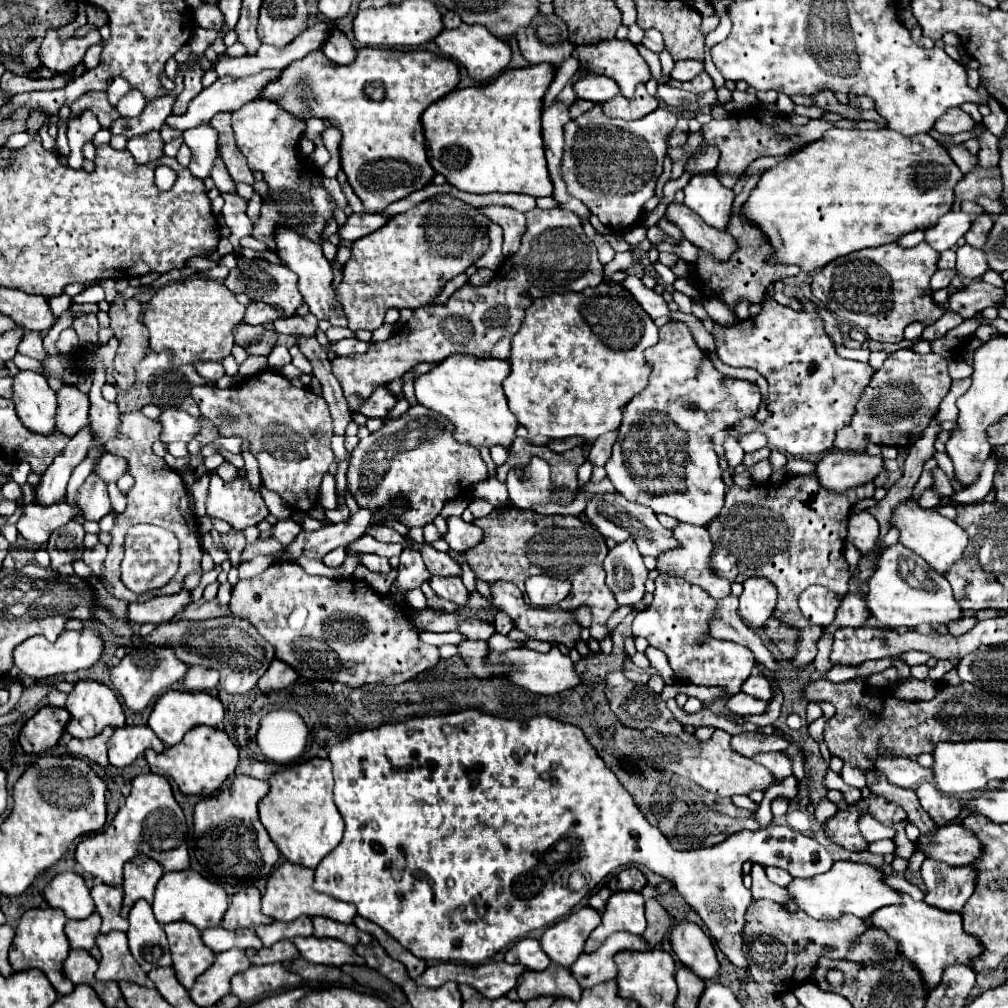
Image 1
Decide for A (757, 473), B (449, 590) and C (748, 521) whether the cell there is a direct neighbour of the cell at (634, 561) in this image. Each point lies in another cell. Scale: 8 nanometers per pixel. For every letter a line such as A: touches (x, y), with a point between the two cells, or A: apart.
A: apart
B: apart
C: apart

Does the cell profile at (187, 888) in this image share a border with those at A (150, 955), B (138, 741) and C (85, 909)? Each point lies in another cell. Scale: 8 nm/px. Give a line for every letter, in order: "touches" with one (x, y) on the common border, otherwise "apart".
A: touches (155, 916)
B: apart
C: apart

